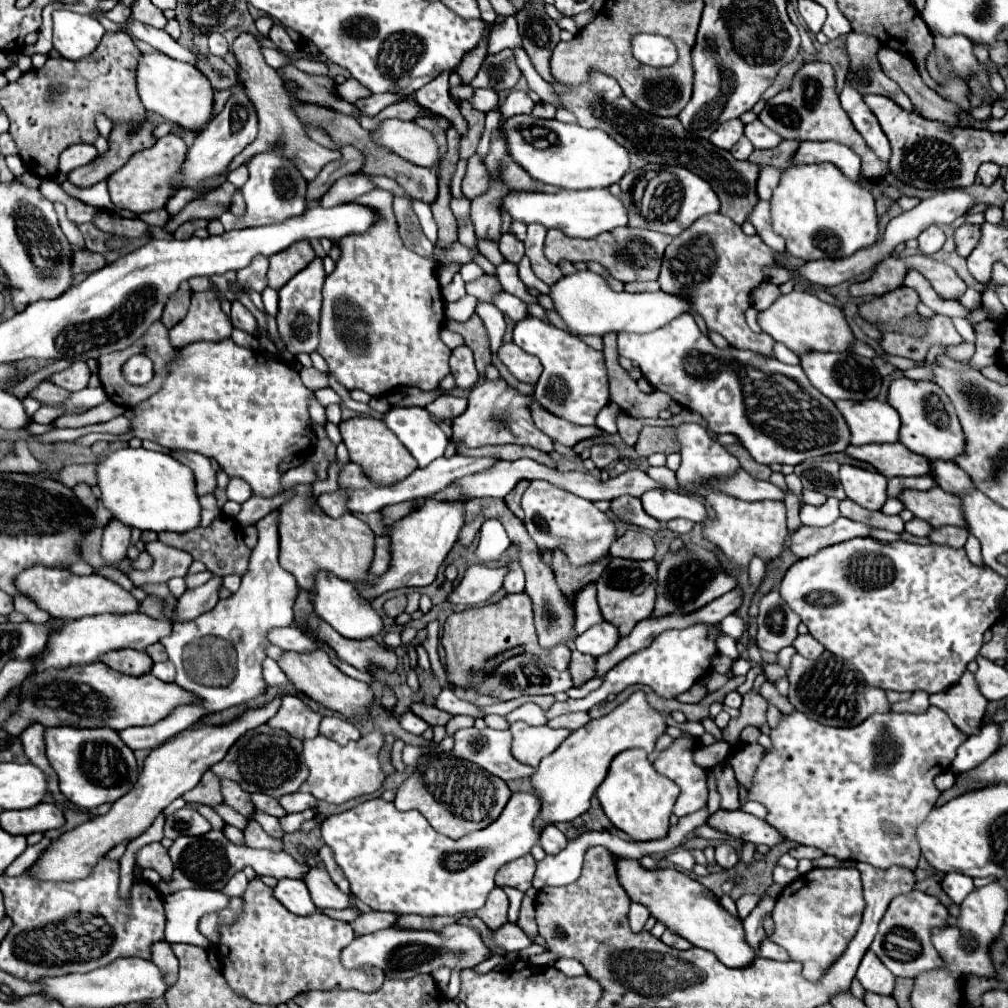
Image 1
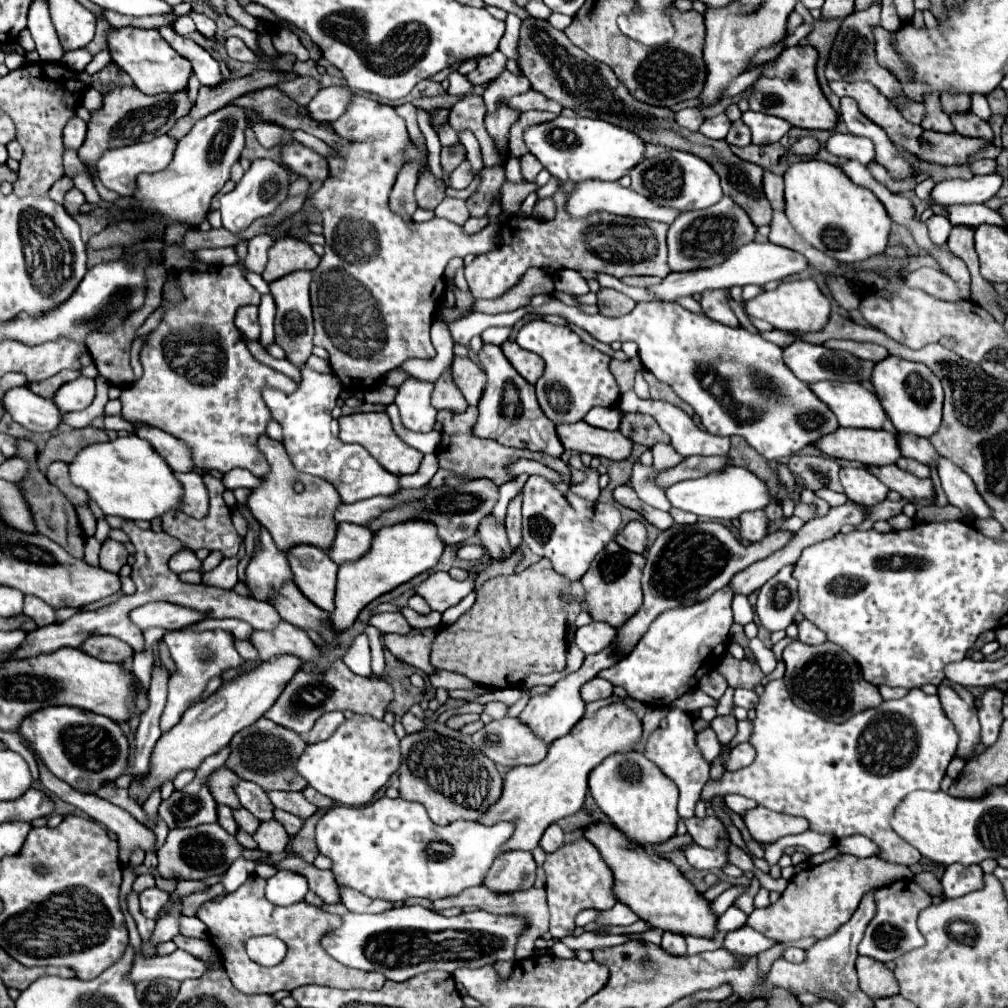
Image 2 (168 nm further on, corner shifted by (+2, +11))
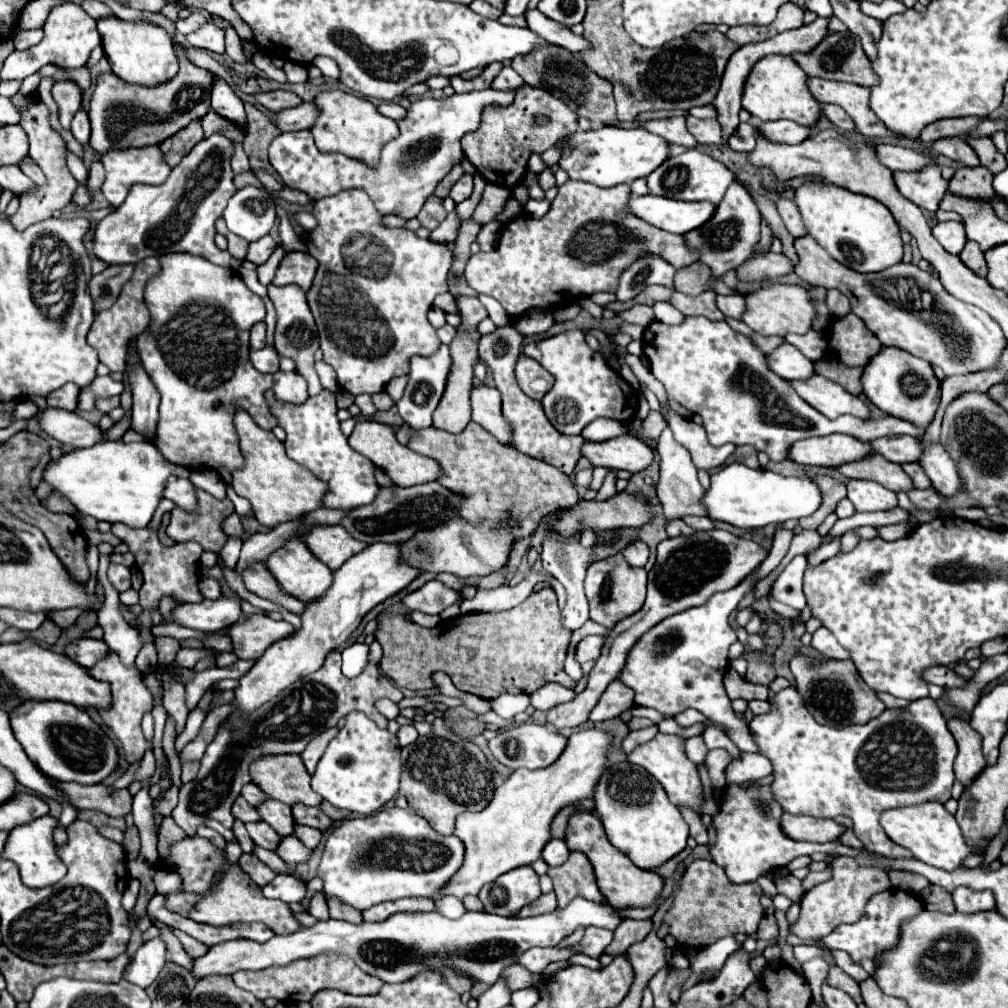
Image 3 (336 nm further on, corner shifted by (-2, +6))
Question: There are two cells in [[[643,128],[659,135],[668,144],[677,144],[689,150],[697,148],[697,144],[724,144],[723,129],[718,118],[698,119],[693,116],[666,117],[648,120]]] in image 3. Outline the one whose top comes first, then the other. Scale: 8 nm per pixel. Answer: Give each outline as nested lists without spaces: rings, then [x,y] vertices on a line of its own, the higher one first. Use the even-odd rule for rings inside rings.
[[[666,117],[663,119],[648,120],[644,122],[643,128],[655,135],[659,135],[668,144],[677,144],[689,150],[697,148],[697,140],[688,132],[685,117]]]
[[[687,116],[687,128],[698,144],[724,144],[723,129],[720,128],[718,118],[698,119]]]

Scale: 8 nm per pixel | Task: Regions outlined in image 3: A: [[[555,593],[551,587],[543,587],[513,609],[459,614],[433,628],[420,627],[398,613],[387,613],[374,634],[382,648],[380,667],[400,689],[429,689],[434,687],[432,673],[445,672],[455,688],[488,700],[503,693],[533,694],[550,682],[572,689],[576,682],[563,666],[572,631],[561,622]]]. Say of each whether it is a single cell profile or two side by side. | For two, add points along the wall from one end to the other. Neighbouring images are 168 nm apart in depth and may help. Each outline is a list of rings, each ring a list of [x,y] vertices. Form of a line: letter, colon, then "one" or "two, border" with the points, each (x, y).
A: one

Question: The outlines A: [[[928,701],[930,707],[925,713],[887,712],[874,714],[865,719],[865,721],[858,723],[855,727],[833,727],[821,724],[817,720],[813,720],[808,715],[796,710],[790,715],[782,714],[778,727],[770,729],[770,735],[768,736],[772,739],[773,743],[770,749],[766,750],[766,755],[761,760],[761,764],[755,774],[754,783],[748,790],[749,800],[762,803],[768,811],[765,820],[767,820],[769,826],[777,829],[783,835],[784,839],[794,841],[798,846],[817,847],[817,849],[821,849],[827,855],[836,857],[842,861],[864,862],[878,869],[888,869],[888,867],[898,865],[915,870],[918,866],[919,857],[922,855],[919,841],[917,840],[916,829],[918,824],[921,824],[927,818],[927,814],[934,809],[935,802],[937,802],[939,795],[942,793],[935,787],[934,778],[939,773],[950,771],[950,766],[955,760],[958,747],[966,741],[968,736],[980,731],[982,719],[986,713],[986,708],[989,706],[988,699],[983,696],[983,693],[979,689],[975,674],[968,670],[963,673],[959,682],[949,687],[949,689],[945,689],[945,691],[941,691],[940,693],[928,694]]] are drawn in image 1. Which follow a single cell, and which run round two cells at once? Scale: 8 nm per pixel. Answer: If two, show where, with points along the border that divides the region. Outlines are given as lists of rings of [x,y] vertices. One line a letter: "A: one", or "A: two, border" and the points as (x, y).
A: two, border (930, 705), (932, 704), (940, 708), (967, 736)

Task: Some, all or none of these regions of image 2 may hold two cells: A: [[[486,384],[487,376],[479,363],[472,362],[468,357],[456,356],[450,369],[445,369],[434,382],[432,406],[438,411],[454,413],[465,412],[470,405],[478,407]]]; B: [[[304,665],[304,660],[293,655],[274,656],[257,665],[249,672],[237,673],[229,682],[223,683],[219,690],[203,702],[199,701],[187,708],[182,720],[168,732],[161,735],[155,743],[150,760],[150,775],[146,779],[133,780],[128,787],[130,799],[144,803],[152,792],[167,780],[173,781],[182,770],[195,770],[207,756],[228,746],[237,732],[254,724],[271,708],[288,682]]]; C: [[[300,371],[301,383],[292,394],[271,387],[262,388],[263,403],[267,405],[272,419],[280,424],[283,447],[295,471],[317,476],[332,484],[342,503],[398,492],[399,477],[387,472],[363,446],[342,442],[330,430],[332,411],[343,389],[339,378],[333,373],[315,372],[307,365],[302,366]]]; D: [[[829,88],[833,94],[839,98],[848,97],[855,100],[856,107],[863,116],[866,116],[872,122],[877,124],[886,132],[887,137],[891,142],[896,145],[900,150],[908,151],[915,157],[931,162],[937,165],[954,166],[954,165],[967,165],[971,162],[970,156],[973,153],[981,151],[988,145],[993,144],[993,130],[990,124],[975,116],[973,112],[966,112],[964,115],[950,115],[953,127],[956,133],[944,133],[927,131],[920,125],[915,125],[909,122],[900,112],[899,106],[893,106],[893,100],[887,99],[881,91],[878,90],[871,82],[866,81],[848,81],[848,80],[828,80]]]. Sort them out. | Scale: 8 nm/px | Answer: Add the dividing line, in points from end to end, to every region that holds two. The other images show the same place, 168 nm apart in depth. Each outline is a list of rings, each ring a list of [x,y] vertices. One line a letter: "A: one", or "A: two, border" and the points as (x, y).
A: two, border (450, 368), (454, 383), (464, 399), (470, 404)
B: one
C: one
D: two, border (956, 133), (958, 132), (966, 138), (982, 138), (988, 144)

